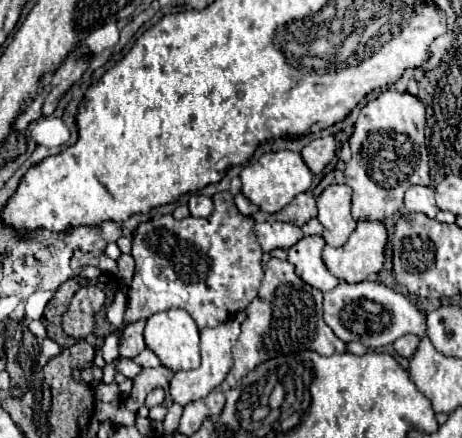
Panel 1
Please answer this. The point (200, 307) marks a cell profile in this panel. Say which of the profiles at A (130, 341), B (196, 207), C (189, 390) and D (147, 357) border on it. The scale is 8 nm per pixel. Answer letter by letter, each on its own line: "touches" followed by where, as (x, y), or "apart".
A: touches (135, 321)
B: touches (210, 214)
C: touches (217, 325)
D: apart

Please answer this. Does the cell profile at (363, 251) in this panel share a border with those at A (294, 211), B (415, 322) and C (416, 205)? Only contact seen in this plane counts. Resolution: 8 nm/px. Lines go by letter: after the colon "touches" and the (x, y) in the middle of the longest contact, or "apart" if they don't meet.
A: apart
B: touches (359, 281)
C: apart

